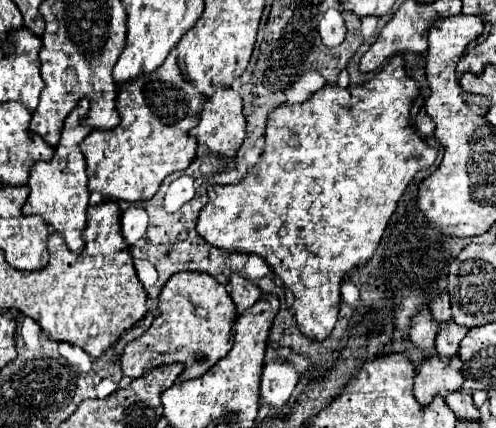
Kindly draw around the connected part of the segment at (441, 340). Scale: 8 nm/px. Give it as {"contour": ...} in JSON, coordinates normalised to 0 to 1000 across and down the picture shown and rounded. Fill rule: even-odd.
{"contour":[[[915,748],[891,757],[891,762],[883,766],[883,780],[879,780],[879,818],[883,818],[887,827],[895,827],[895,832],[915,832],[915,827],[923,827],[923,808],[927,808],[927,799],[935,794],[940,776],[944,776],[944,766],[919,757]]]}

